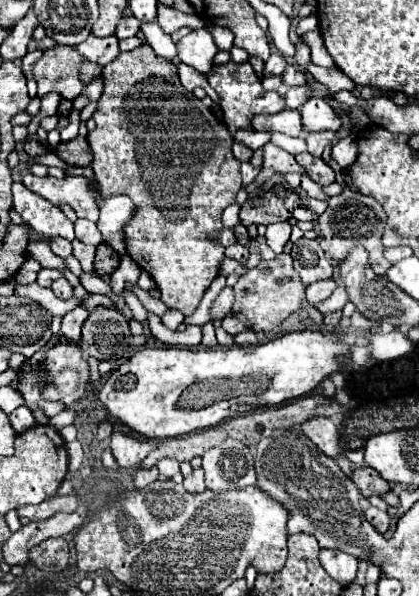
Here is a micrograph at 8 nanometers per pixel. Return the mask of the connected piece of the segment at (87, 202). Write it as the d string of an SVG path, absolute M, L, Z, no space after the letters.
M33 174L23 176L23 184L39 194L41 198L49 200L53 206L71 206L79 218L87 218L91 222L99 220L99 208L95 206L95 200L89 192L89 180L79 176L65 176L65 178L37 178Z

